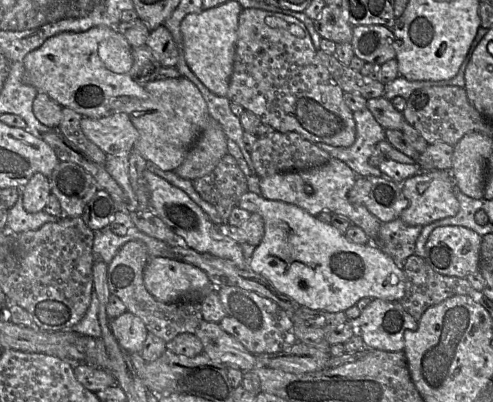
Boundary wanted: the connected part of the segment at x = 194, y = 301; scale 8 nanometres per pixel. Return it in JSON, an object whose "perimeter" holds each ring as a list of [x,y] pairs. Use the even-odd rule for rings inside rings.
{"perimeter":[[[132,240],[125,243],[112,261],[107,264],[107,280],[112,295],[121,299],[128,312],[138,316],[149,333],[169,342],[182,333],[195,334],[202,321],[200,309],[201,294],[190,294],[173,302],[163,303],[155,299],[146,289],[143,273],[150,256],[142,241]]]}

